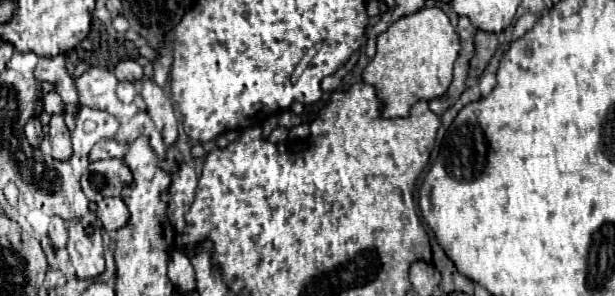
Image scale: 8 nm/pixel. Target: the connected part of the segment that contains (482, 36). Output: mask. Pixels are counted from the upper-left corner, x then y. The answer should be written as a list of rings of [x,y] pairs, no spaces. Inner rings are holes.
[[[477,31],[473,41],[475,41],[475,55],[469,63],[469,77],[479,77],[487,67],[489,59],[493,57],[499,41],[495,33],[487,33],[487,31]]]

